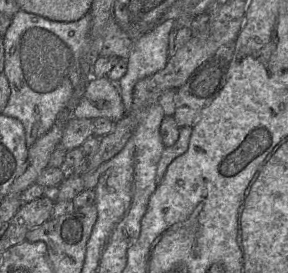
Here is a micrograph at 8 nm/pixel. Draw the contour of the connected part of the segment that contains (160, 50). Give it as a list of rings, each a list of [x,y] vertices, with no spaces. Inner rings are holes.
[[[166,20],[155,26],[134,41],[134,46],[127,59],[128,68],[117,84],[126,113],[132,106],[135,84],[151,76],[166,66],[169,53],[169,34],[175,27],[175,20]]]

